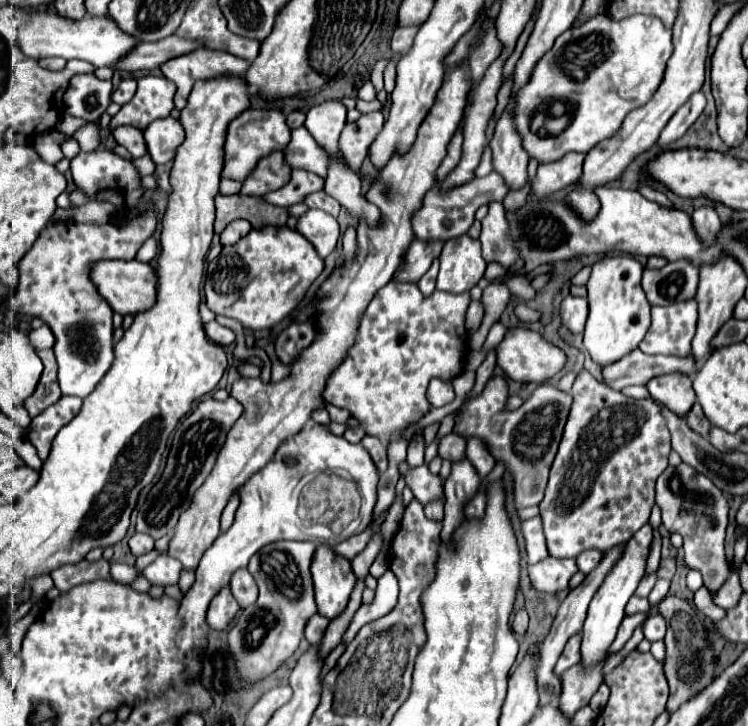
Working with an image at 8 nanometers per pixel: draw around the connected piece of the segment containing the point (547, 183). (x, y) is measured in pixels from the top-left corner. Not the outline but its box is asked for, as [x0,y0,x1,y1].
[532,153,584,197]

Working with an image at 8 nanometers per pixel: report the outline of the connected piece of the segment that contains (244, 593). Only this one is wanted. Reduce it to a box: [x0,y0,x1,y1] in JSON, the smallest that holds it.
[230,569,258,609]

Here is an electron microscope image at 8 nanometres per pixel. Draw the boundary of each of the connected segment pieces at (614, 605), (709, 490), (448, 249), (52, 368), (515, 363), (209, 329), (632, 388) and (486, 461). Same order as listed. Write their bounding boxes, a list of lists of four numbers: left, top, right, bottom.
[[582,525,652,667],[656,463,730,593],[436,235,486,293],[24,349,62,417],[496,327,568,385],[204,321,236,343],[621,385,650,399],[466,439,496,479]]

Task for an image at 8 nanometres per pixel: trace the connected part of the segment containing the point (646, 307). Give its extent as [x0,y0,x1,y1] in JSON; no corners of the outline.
[584,257,650,367]

